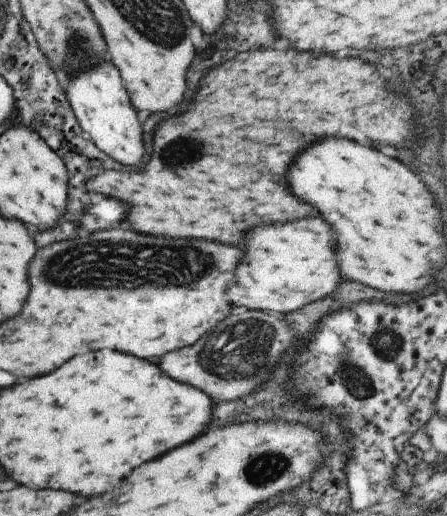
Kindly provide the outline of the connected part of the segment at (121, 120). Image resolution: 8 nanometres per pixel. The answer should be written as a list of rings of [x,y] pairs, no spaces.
[[[107,60],[95,68],[87,68],[77,76],[69,78],[67,89],[64,91],[72,111],[79,120],[83,131],[91,135],[93,144],[125,166],[137,166],[145,156],[143,144],[143,126],[137,120],[137,112],[131,102],[117,67]]]

